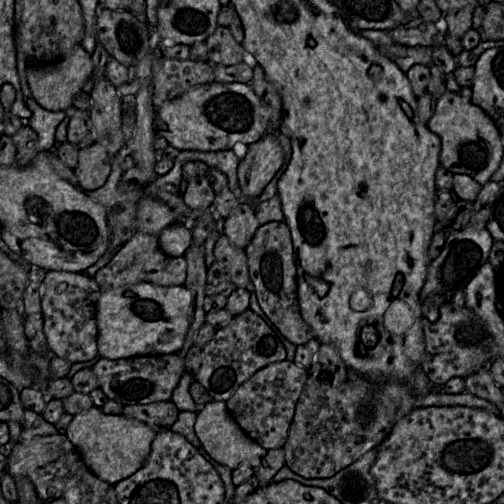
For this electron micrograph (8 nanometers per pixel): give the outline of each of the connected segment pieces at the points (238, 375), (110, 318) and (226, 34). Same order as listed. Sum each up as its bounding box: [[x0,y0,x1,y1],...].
[[194,309,286,402],[96,283,191,360],[206,26,249,66]]

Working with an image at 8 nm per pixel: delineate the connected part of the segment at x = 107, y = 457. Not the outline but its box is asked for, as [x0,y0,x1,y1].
[66,408,157,485]

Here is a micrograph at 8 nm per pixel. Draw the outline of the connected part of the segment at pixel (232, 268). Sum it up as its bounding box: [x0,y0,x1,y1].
[214,235,254,293]

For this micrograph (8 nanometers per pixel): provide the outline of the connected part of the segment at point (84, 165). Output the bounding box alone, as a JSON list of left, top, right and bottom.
[73,143,111,191]

